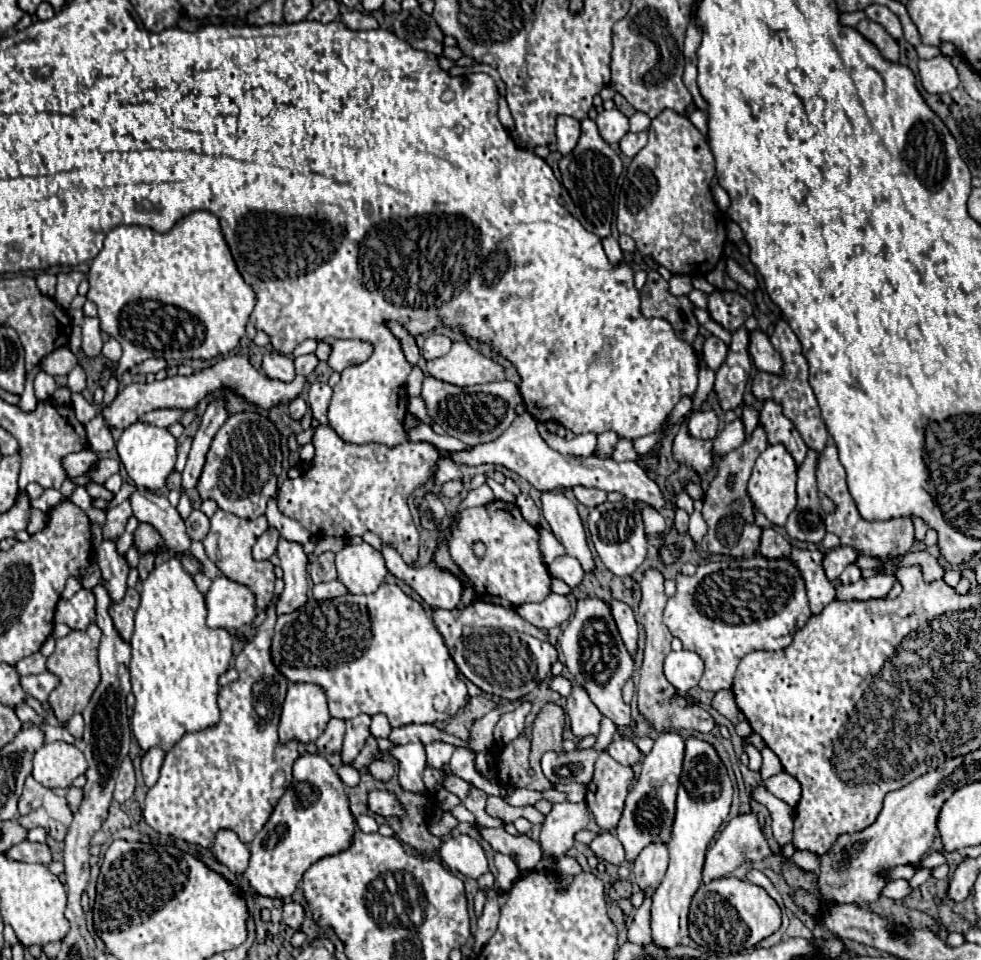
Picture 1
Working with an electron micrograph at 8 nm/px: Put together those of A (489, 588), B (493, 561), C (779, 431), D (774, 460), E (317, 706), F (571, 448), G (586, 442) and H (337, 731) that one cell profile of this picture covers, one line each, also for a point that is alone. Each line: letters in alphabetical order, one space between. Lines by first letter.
A B
C
D
E
F G
H

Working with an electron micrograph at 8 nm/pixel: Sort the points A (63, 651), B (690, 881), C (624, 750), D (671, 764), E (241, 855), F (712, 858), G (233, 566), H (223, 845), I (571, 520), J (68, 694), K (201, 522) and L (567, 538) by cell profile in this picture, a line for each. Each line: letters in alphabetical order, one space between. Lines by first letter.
A J
B
C
D
E H
F
G
I L
K

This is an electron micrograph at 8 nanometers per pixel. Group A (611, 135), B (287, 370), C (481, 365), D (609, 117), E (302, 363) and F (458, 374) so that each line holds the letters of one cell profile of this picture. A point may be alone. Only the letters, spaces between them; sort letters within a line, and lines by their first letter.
A D
B
C F
E

